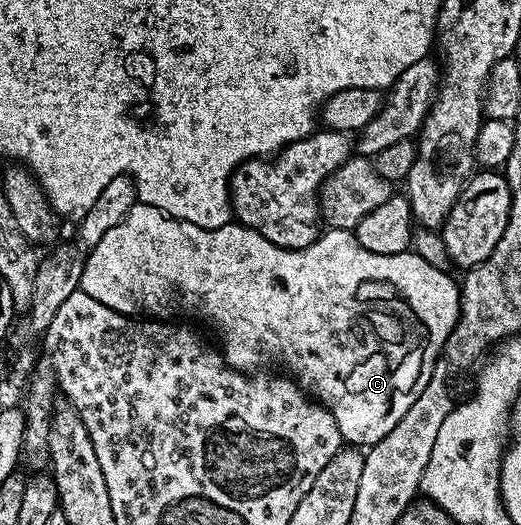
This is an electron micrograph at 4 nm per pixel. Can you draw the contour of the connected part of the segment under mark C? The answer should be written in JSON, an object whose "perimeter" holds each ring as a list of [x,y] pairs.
{"perimeter":[[[139,203],[86,254],[79,286],[85,293],[89,293],[89,297],[93,297],[93,301],[101,301],[101,305],[132,317],[142,316],[143,307],[167,307],[170,303],[175,307],[207,307],[209,314],[205,319],[219,330],[219,339],[223,342],[221,354],[227,360],[228,367],[240,373],[258,372],[262,368],[259,366],[263,363],[263,355],[271,363],[280,363],[287,370],[284,372],[289,373],[300,389],[322,403],[329,413],[333,413],[344,444],[355,449],[370,449],[377,441],[381,441],[381,437],[391,432],[393,425],[397,425],[397,421],[401,421],[405,413],[409,413],[413,401],[417,401],[417,397],[421,397],[422,391],[425,390],[425,385],[429,385],[429,377],[433,377],[435,372],[435,362],[438,361],[445,341],[451,336],[459,320],[461,287],[456,280],[454,283],[450,279],[452,276],[448,272],[433,269],[429,261],[425,261],[410,249],[392,255],[369,253],[369,249],[362,247],[354,233],[349,231],[324,230],[319,238],[305,249],[290,251],[273,245],[273,241],[261,237],[261,233],[235,221],[210,231],[198,223],[173,219],[155,207]]]}

